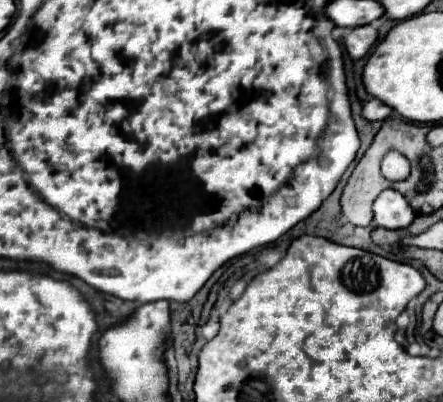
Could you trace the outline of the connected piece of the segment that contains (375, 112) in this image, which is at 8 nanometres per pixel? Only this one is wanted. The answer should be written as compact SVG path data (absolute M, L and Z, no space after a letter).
M369 100L363 110L361 110L361 116L367 120L367 122L383 122L387 120L391 114L391 108L387 108L385 104L379 104L377 100Z

